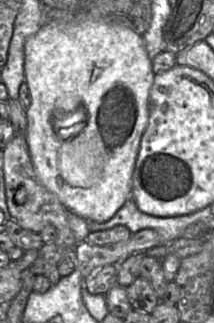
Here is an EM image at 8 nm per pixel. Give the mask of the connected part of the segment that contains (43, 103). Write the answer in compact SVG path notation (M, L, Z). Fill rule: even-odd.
M48 22L45 23L36 34L28 38L25 43L24 51L25 82L28 84L31 96L31 103L26 111L26 143L36 176L40 183L50 192L54 193L69 211L87 221L108 221L127 200L132 198L133 171L141 137L148 124L149 92L155 75L152 71L152 60L149 58L146 51L143 36L137 34L130 28L104 22ZM79 107L85 112L85 127L78 134L68 139L60 139L53 126L54 117L58 114L67 114Z

